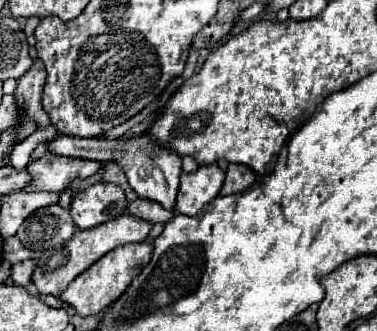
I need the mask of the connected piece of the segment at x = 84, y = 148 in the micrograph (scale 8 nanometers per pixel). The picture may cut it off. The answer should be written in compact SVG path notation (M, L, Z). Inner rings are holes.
M58 134L52 140L46 140L48 150L60 156L76 156L86 160L96 160L100 164L104 162L116 162L122 166L130 186L140 198L154 200L162 204L166 210L174 210L176 206L176 192L178 192L178 180L182 174L182 162L176 152L170 148L164 148L158 144L156 138L148 134L140 134L128 140L104 140L104 138L74 138L68 134Z

